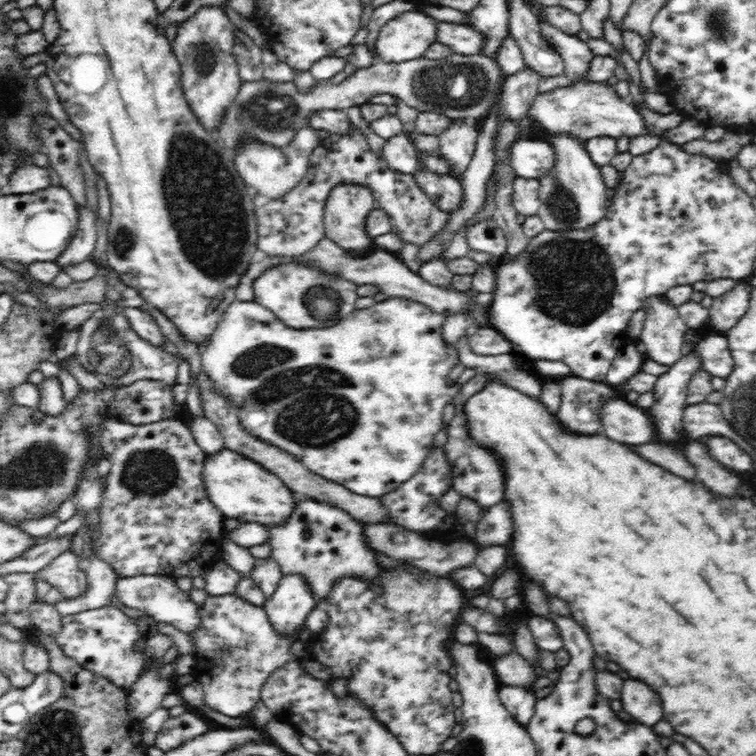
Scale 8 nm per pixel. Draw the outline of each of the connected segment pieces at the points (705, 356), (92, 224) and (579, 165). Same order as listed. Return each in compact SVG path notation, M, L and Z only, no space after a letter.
M698 335L694 350L702 361L701 368L709 372L712 377L726 379L730 376L736 362L732 359L726 336Z
M88 204L86 206L78 205L78 228L74 236L68 243L64 252L54 260L62 270L64 266L74 266L84 260L92 260L92 250L96 246L96 215Z
M565 134L554 135L549 143L554 149L556 160L545 175L537 178L540 183L538 194L541 202L537 215L549 231L571 231L592 227L606 216L611 202L606 195L608 187L602 179L600 167L588 155L583 140Z

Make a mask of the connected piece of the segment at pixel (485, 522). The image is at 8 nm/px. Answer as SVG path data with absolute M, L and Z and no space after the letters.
M499 502L493 507L485 509L484 516L476 524L476 538L468 542L477 548L488 545L508 545L514 532L514 522L512 522L512 512L510 504Z

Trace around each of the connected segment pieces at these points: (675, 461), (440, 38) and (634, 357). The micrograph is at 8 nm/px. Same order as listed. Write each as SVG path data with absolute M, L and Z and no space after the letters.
M654 442L650 444L640 444L632 446L634 452L638 452L642 458L650 460L652 464L658 464L676 476L682 476L686 480L694 480L696 472L694 466L686 460L680 448L674 448L674 445L666 446L664 442Z
M438 21L436 41L451 48L454 54L470 56L479 54L485 36L465 24Z
M632 341L612 361L610 370L606 376L606 384L612 388L624 385L632 376L635 376L642 369L642 362L645 355L640 354Z

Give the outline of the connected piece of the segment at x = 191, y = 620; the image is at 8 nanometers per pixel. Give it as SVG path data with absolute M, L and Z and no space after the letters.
M166 575L117 576L115 596L128 608L142 610L146 616L157 622L172 624L188 634L193 633L200 624L198 604L190 599L188 592L182 592L176 585L176 579Z

